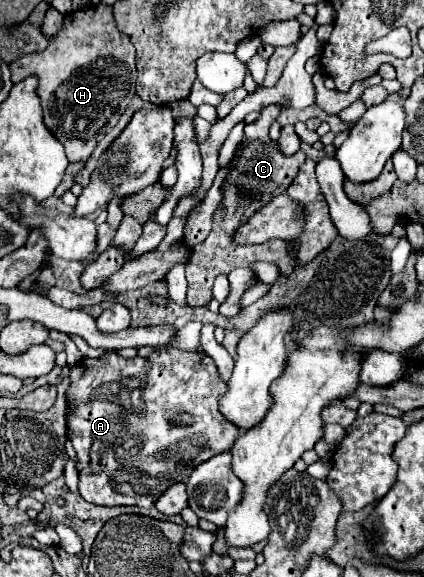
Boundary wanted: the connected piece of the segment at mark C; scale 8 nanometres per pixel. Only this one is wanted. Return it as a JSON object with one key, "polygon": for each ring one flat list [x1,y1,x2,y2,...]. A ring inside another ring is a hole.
{"polygon":[[244,138,242,154,234,156,228,164,228,176,222,184,222,202,214,212,212,230,208,238,192,248,192,254,186,262,186,280,188,280,188,306,204,306,212,298,212,284,216,276,230,274,234,268,250,268,254,262,272,262,280,268,280,276,290,276,296,268,296,250,284,240,268,240,264,244,236,244,236,230,246,224,260,208,264,208,276,194,286,192,286,188,296,178,300,166,306,162,306,154,298,150,292,156,286,156,280,146,272,140,250,140]]}

